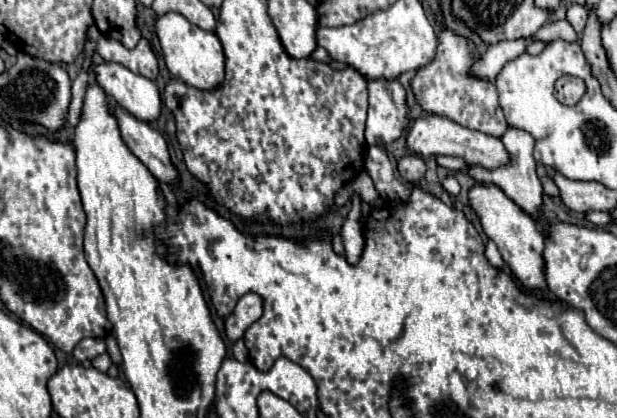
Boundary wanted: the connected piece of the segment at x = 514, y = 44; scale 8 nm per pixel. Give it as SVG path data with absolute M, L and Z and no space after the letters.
M518 38L518 40L504 40L504 42L498 42L494 46L490 46L478 62L474 62L472 66L472 72L476 76L482 76L482 78L490 78L494 80L496 74L502 70L502 66L508 62L508 60L514 60L518 58L528 44L532 44L534 38Z

